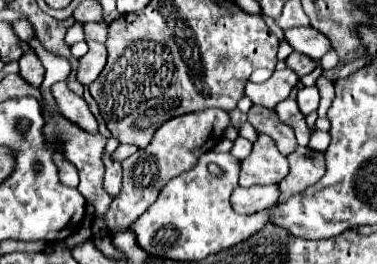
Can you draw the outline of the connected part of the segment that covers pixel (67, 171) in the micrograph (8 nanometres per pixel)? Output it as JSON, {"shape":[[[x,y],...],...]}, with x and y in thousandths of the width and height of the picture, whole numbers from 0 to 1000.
{"shape":[[[156,580],[141,587],[141,610],[146,610],[151,640],[156,640],[162,693],[167,693],[167,701],[183,701],[183,708],[204,708],[204,701],[210,701],[210,670],[204,670],[204,640],[199,640],[199,625],[183,617],[183,610],[172,610]]]}

